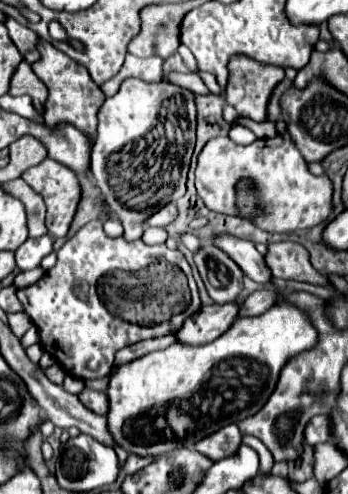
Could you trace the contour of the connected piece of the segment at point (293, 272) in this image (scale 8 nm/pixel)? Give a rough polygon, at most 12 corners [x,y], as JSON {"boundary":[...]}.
{"boundary":[[294,241],[270,243],[272,277],[330,287]]}

